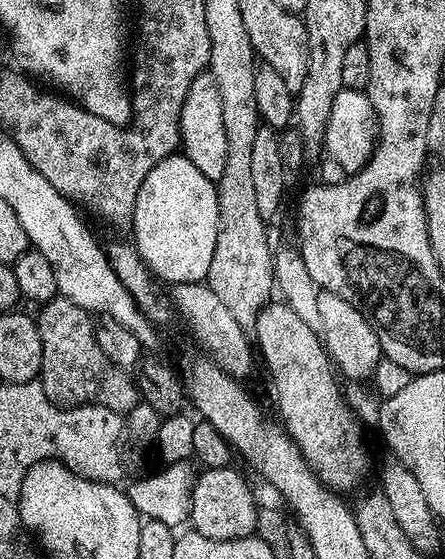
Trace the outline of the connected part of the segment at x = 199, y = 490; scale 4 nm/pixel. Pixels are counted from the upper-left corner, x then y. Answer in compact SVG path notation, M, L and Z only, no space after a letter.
M231 466L210 467L195 476L190 500L190 527L195 534L214 541L234 541L249 538L257 530L258 503L232 470Z

